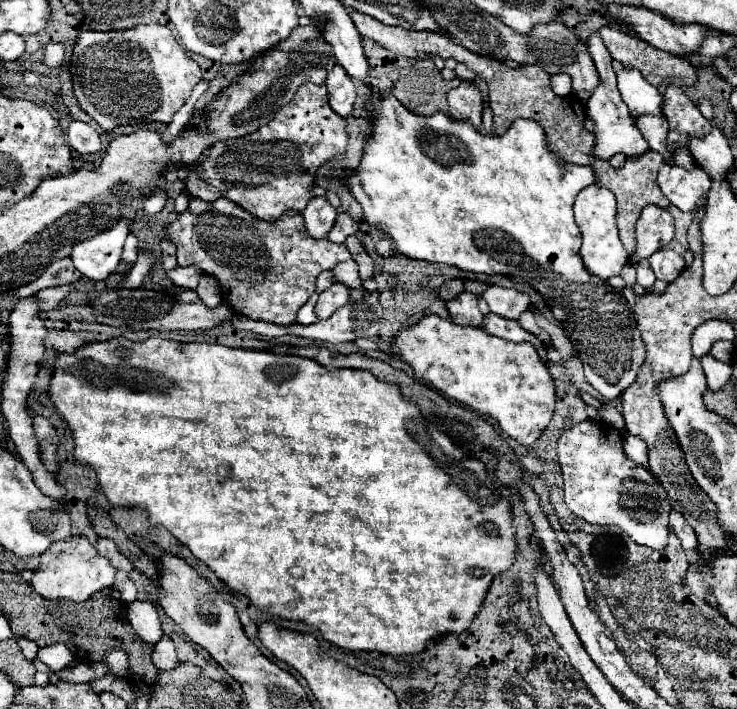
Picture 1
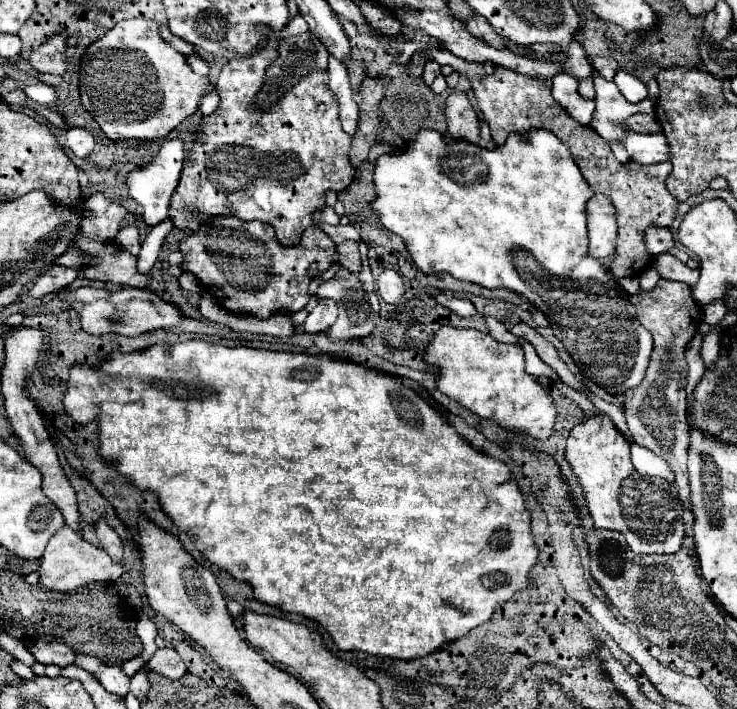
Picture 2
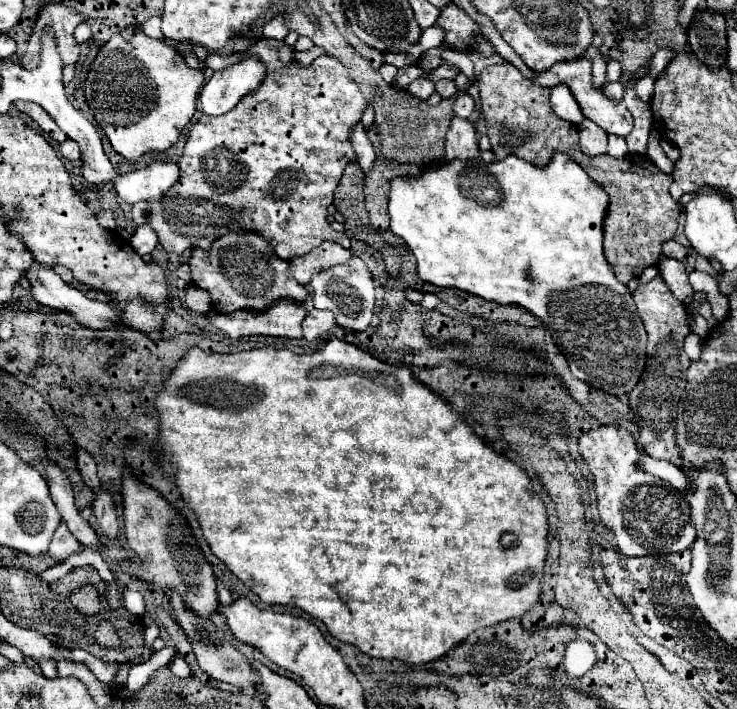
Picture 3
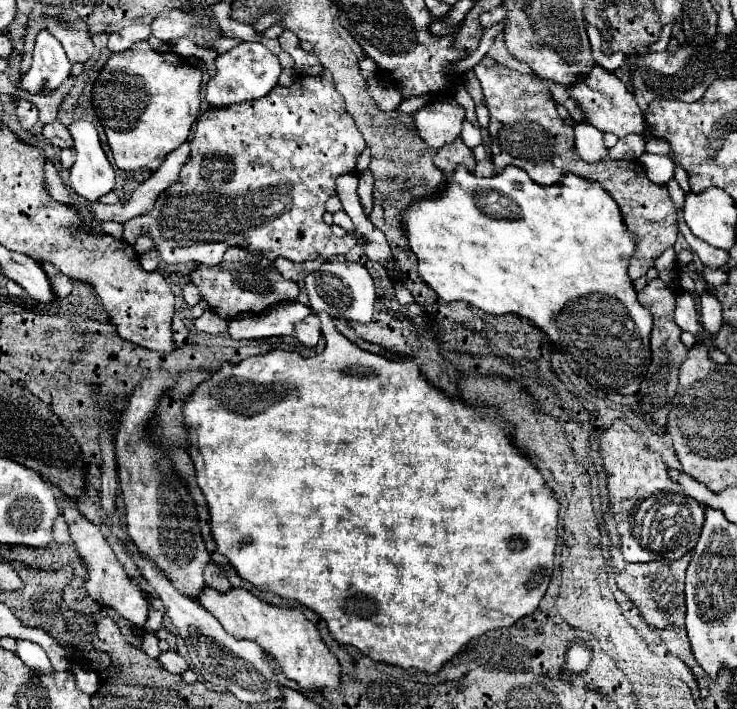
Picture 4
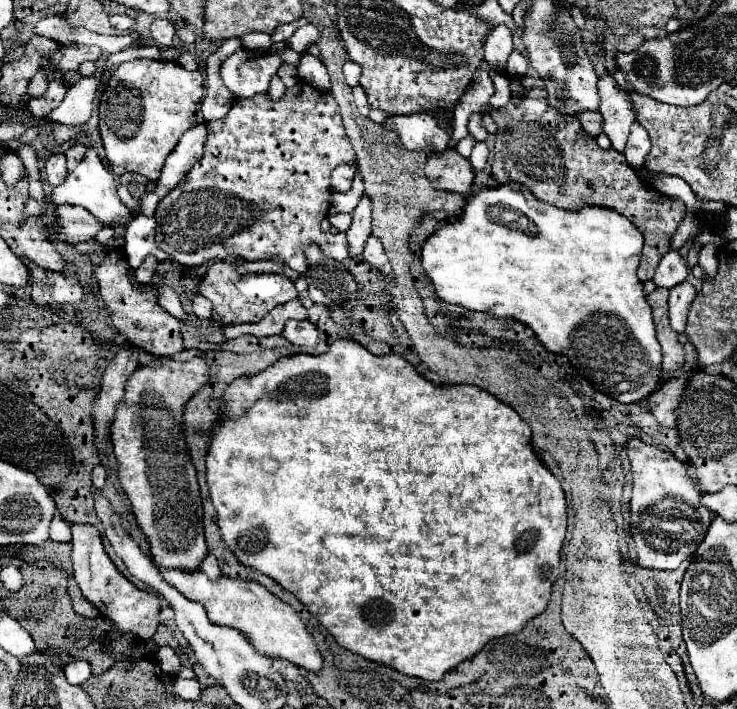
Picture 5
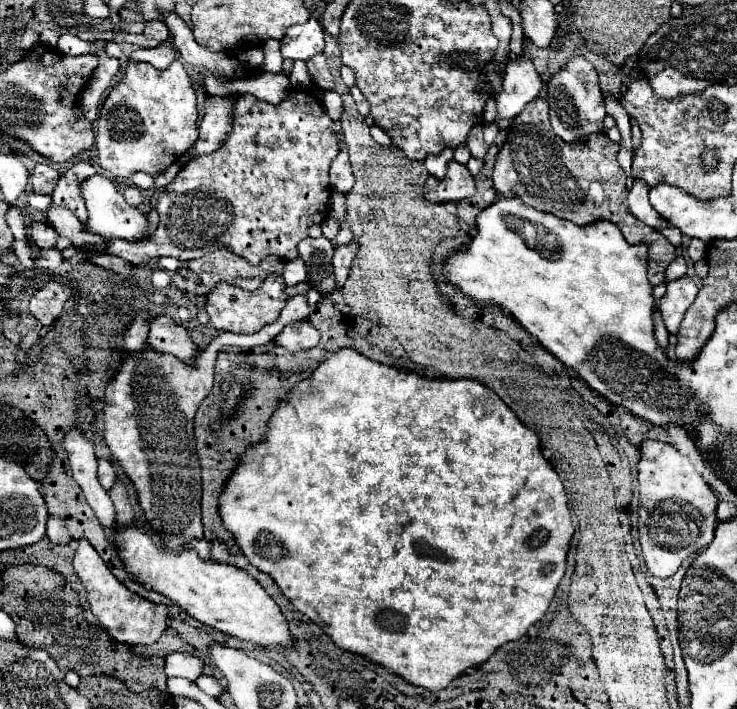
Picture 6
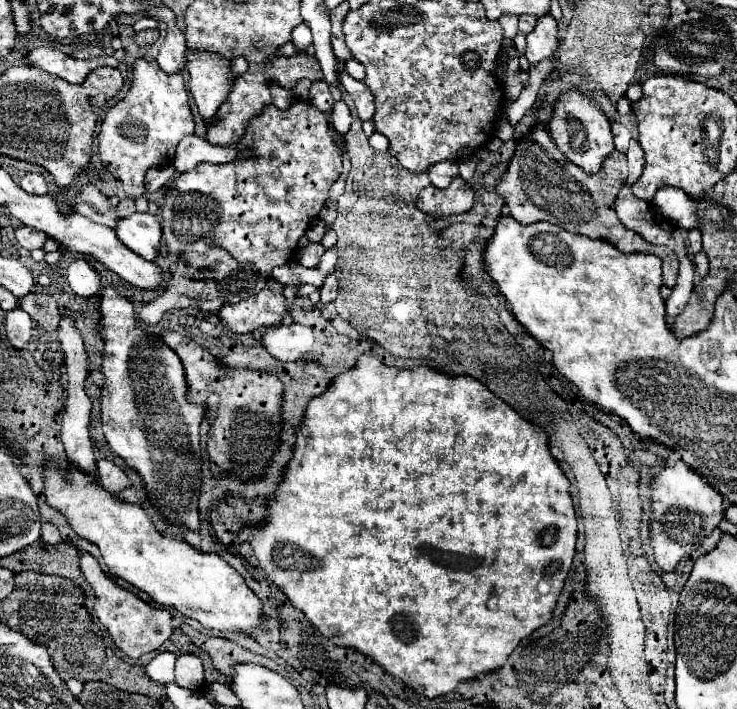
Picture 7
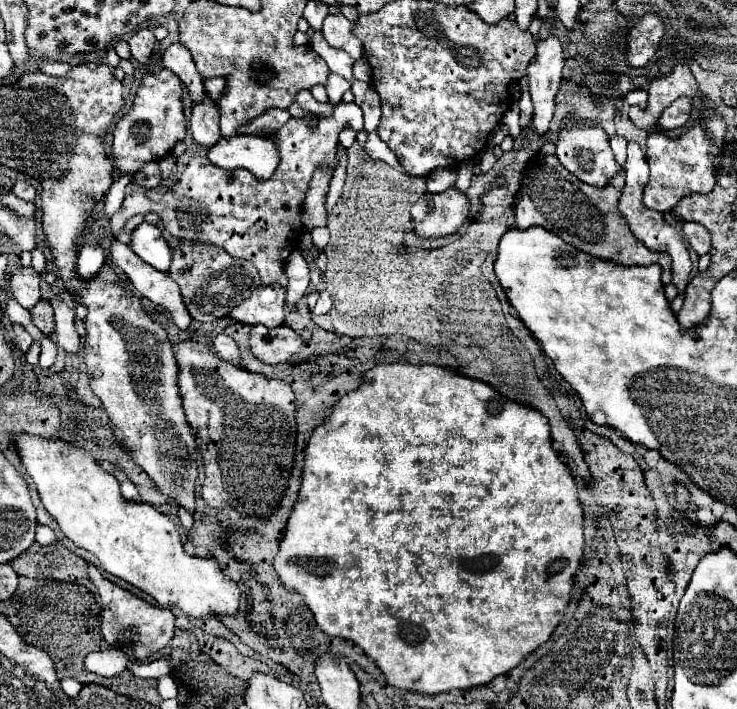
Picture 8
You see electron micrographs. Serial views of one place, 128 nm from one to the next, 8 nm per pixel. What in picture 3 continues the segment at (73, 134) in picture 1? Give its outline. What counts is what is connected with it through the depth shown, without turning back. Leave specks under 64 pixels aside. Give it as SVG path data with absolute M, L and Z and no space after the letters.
M70 138L60 144L60 154L62 154L64 158L68 158L68 160L80 160L80 158L82 158L82 152L80 152L78 142L74 142L74 140L70 140Z

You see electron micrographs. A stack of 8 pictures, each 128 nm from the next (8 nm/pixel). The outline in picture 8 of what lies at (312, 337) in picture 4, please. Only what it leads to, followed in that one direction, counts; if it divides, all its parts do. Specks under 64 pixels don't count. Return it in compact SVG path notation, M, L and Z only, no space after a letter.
M286 324L276 328L254 326L250 332L250 346L254 356L266 364L280 364L290 360L304 344L304 338Z

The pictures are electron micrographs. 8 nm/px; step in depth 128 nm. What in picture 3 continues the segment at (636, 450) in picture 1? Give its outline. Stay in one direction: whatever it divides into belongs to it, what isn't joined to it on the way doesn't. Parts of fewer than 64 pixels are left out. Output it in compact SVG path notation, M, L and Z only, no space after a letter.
M640 454L640 460L638 460L638 466L644 470L644 472L648 472L648 474L652 474L652 476L658 476L660 480L664 480L664 482L670 482L676 490L680 490L680 492L686 492L688 490L688 486L690 486L690 482L688 482L688 476L684 474L684 470L682 468L678 468L678 466L674 466L672 462L666 462L666 460L656 460L656 458L652 458L652 456L648 456L648 454Z

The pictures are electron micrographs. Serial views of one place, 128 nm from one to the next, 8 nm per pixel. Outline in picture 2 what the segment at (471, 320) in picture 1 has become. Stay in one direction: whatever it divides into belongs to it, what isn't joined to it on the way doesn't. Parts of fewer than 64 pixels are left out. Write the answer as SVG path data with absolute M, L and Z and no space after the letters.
M442 292L442 294L436 296L436 300L438 300L438 304L450 308L452 312L456 312L456 314L462 316L462 318L472 318L472 316L478 314L476 308L474 308L474 304L472 304L468 298L456 298L456 296L452 296L452 294Z

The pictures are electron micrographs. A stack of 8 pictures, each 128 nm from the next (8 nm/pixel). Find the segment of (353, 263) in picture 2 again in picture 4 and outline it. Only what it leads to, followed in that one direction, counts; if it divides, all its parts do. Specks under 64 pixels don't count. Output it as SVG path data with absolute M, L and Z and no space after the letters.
M280 258L274 262L276 270L280 270L280 274L286 278L286 280L294 280L294 282L300 282L306 278L306 274L318 270L322 264L324 264L326 258L314 258L314 260L306 260L306 262L292 262L292 260L286 260L286 258Z

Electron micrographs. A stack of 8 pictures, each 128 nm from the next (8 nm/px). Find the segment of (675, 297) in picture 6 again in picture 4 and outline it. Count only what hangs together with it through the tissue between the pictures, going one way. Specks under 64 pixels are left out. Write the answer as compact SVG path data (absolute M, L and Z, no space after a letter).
M680 290L680 292L676 294L674 320L676 320L676 324L678 324L682 330L686 330L686 332L690 332L690 334L694 334L694 336L704 330L702 324L698 322L698 312L696 312L694 300L692 300L690 292L686 292L686 290Z

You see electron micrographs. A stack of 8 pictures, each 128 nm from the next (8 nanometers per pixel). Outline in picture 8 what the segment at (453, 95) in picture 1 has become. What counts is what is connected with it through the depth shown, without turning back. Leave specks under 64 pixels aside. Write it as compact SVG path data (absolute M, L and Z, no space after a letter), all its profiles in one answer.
M448 188L440 194L426 192L412 206L414 230L422 238L440 238L454 234L470 212L470 200L458 188Z

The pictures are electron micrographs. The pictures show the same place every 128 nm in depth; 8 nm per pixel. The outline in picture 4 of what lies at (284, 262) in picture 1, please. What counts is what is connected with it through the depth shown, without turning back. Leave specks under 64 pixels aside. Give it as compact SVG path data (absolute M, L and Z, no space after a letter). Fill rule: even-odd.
M232 246L226 250L224 260L218 266L198 264L192 274L192 282L198 286L202 298L210 304L210 308L224 320L234 318L240 312L264 312L272 304L278 302L294 302L298 298L298 286L286 280L264 254L252 254L244 248ZM286 280L286 284L284 284Z

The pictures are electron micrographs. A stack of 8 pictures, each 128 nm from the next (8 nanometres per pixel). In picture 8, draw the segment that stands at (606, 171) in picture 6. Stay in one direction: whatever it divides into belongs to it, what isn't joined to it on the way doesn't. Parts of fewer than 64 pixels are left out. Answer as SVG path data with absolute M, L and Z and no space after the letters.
M534 154L522 176L520 176L520 190L518 200L514 204L514 216L518 228L542 226L552 230L572 246L586 250L588 254L604 260L616 260L620 264L660 264L662 266L662 282L672 282L672 260L666 252L654 252L642 246L628 230L624 216L616 208L616 198L620 198L624 186L624 168L608 182L608 186L598 188L580 182L572 172L568 172L554 154Z

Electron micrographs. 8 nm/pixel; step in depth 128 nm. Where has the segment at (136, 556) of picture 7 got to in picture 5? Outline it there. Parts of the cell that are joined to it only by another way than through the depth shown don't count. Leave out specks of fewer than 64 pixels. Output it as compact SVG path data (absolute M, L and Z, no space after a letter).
M160 568L160 574L168 584L172 584L188 600L202 602L202 606L208 612L208 618L214 624L230 626L230 628L246 632L250 636L250 640L254 642L254 648L260 654L270 656L270 658L282 658L286 662L290 662L302 670L310 670L314 674L318 674L322 670L322 662L324 662L322 654L314 642L314 636L308 632L304 620L300 618L300 614L292 606L288 606L274 594L270 594L258 582L230 580L226 576L222 576L216 582L210 582L202 570L198 570L194 574L186 574L186 572Z

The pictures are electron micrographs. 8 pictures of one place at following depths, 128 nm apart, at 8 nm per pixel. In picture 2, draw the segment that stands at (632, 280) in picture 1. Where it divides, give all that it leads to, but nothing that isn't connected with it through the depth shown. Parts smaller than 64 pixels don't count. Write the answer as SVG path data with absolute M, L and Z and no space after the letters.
M648 226L644 232L644 244L652 256L668 252L674 246L670 228L666 226Z

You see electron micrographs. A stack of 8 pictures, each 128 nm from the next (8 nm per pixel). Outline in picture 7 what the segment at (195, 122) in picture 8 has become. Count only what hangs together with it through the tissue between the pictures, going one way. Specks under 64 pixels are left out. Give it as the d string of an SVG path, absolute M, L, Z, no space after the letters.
M186 50L186 68L190 74L190 92L206 122L214 120L218 106L234 86L232 62L216 52Z

